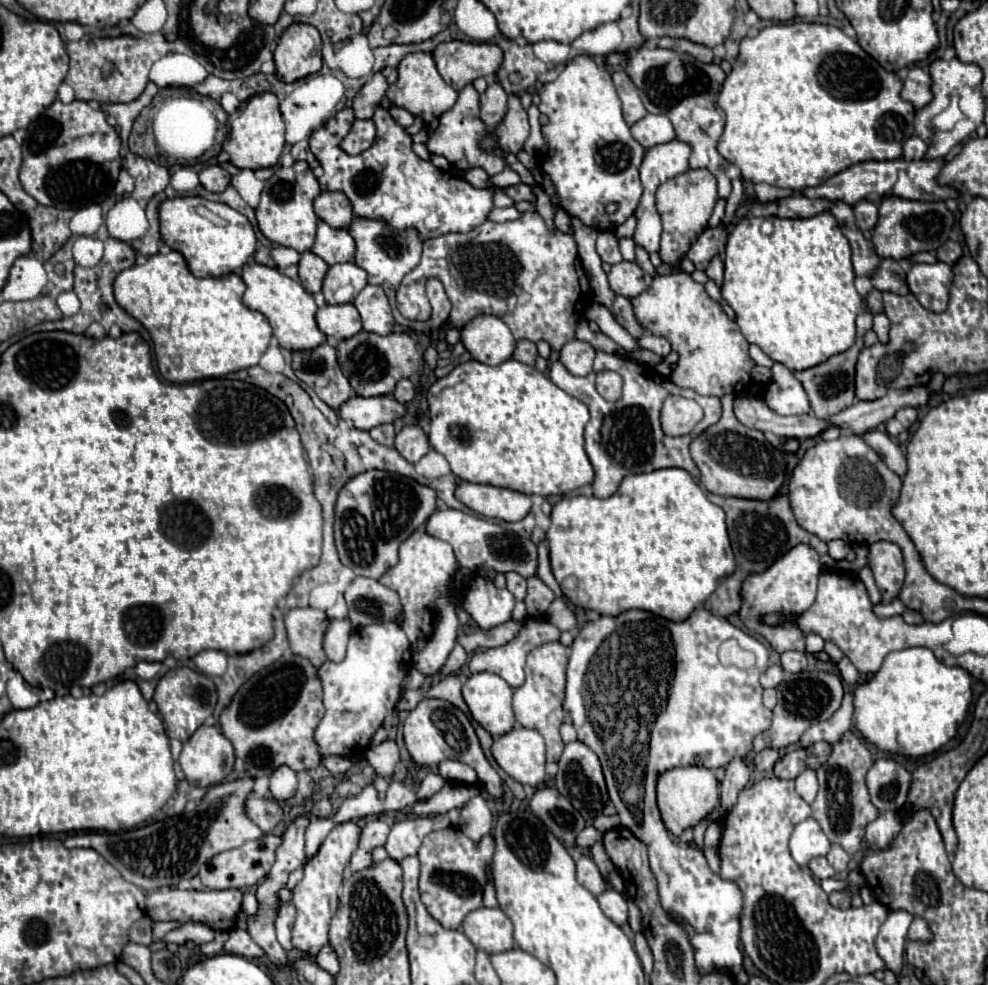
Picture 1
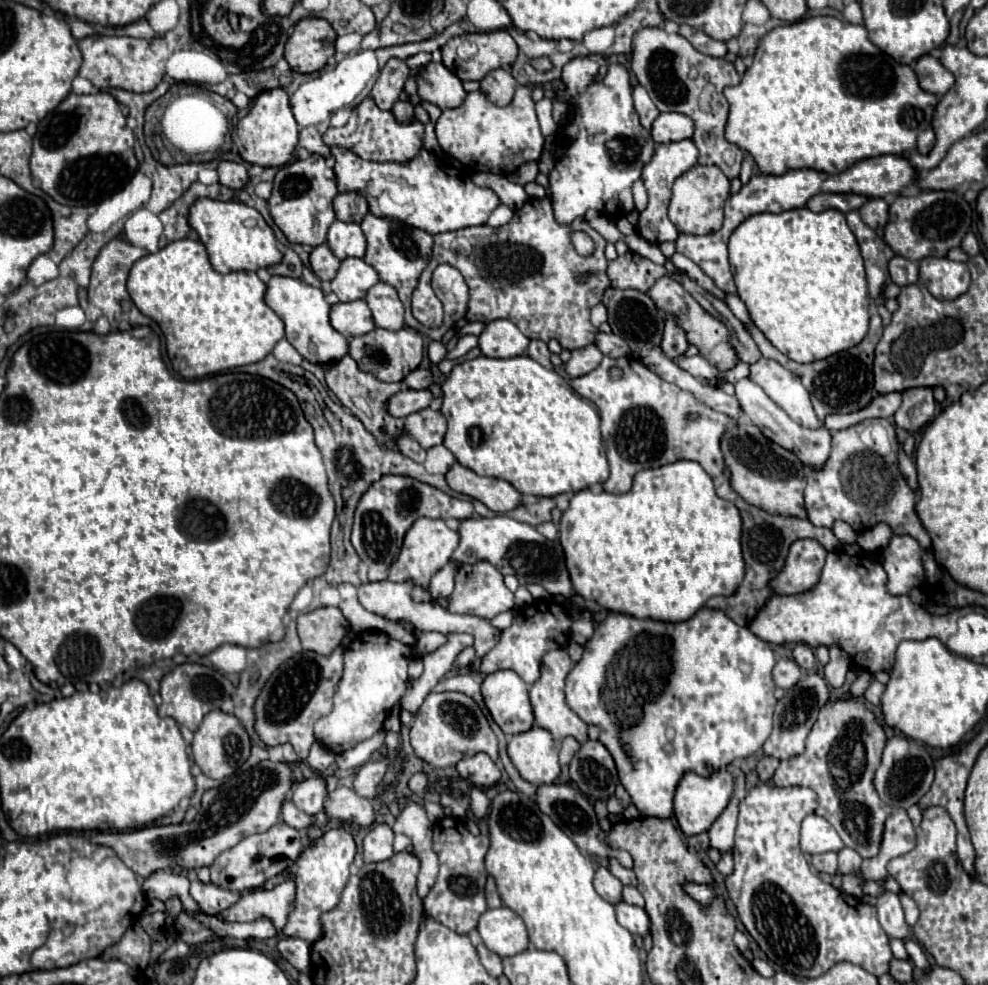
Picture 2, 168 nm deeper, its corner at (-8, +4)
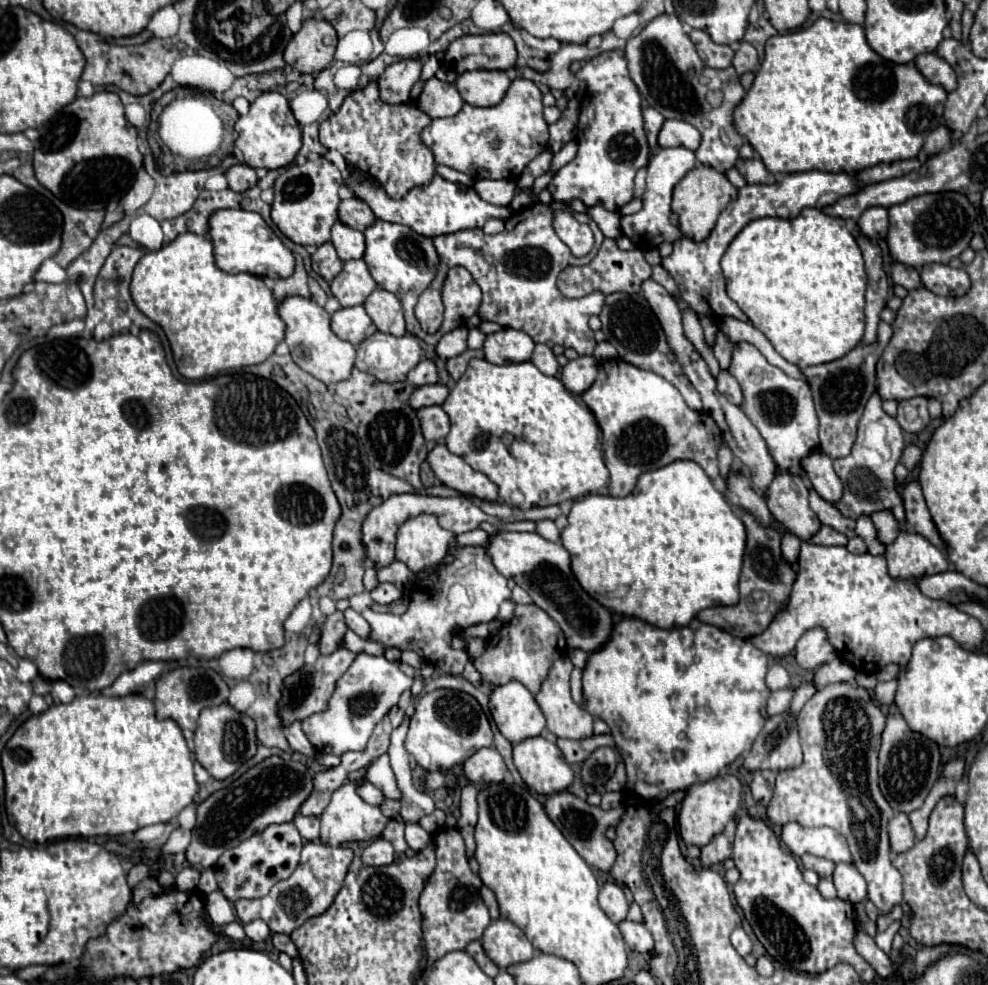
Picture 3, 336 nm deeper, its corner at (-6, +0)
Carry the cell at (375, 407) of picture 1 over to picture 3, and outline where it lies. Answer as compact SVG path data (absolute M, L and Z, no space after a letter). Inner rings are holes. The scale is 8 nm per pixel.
M436 383L436 385L422 385L418 387L412 397L410 397L410 407L420 409L420 407L430 407L430 405L442 405L444 399L448 397L450 389L448 385Z

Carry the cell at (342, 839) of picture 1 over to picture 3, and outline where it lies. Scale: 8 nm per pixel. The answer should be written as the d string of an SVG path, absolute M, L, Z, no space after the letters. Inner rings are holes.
M314 841L306 843L302 849L302 859L300 859L296 871L288 879L278 881L266 897L236 901L238 921L242 925L246 925L254 919L262 919L262 921L266 921L266 925L270 927L272 933L290 935L304 921L308 921L314 915L324 913L332 905L336 893L340 891L340 887L344 883L344 877L348 873L348 865L352 863L352 857L354 857L354 853L346 845L326 847L326 845L314 843Z

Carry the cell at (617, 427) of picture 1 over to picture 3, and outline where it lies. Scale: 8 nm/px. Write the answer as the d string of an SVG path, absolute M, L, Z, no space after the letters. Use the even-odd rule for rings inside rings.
M608 359L608 361L600 363L598 377L596 377L594 385L582 395L582 401L590 407L590 411L594 413L594 417L604 433L602 451L604 451L604 463L610 471L608 489L610 489L612 497L626 497L634 489L634 485L642 473L660 469L678 459L696 461L712 481L718 479L720 473L718 473L716 451L718 451L718 445L722 439L718 425L712 421L710 415L700 415L698 411L692 411L686 405L686 401L682 399L680 391L664 377L660 377L652 371L640 369L640 367L628 365L622 359Z

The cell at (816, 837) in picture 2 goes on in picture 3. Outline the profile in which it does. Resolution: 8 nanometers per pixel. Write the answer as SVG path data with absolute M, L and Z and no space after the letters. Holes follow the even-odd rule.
M786 823L780 839L796 857L812 853L834 863L852 863L846 839L830 827L804 827L800 823Z

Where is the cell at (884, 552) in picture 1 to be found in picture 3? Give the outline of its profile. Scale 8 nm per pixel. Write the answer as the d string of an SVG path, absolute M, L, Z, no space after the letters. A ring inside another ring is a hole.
M900 531L896 541L886 547L888 571L894 579L920 579L924 575L948 571L950 561L928 539L912 531Z

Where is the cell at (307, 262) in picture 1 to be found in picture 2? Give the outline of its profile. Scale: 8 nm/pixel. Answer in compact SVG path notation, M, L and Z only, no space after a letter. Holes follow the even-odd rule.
M318 245L310 253L310 267L320 281L332 281L340 267L340 261L334 257L328 245Z

